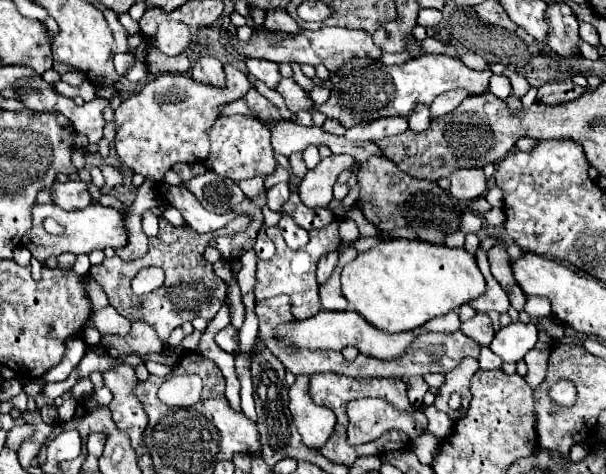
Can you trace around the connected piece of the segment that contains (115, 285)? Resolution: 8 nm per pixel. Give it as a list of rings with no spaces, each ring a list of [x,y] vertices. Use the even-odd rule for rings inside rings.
[[[163,216],[159,218],[161,232],[159,236],[149,238],[149,252],[137,260],[121,260],[121,258],[105,258],[103,264],[91,266],[89,274],[101,284],[105,290],[109,304],[127,320],[143,320],[155,328],[159,338],[165,342],[169,334],[179,328],[183,322],[191,322],[193,318],[201,316],[211,320],[219,308],[225,303],[227,296],[226,283],[215,274],[213,264],[203,258],[205,250],[209,248],[209,240],[217,238],[215,232],[199,234],[193,232],[189,226],[173,226]],[[145,266],[159,266],[165,270],[165,284],[145,296],[135,296],[131,290],[131,280],[135,278],[135,270]]]

